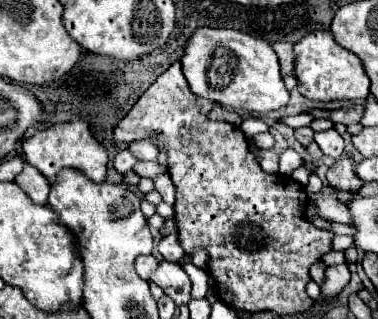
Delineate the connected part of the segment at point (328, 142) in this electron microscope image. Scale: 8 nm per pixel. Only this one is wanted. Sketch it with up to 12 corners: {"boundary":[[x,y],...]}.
{"boundary":[[334,128],[316,132],[314,140],[326,156],[340,158],[344,138]]}

